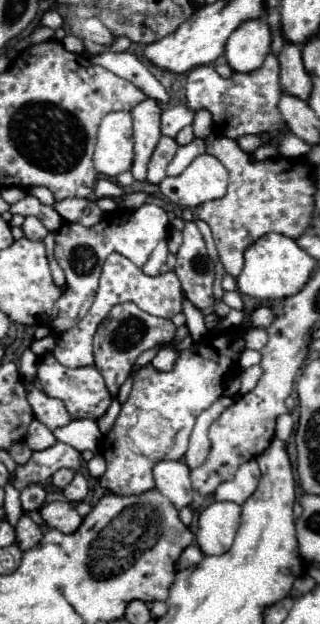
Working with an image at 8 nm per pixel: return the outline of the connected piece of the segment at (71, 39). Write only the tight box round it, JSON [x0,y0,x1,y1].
[61,36,83,54]

